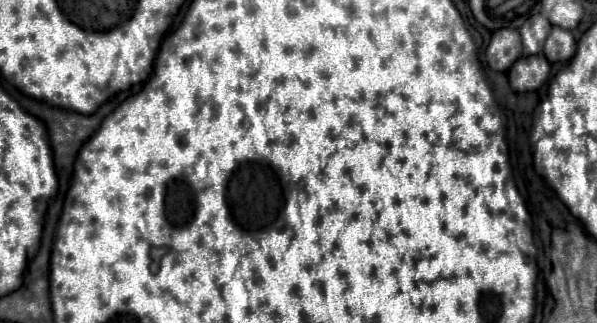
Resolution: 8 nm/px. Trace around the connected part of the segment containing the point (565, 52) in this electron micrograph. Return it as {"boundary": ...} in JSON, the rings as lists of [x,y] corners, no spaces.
{"boundary":[[[552,27],[546,43],[544,43],[544,55],[548,61],[568,61],[576,51],[576,41],[570,31],[562,27]]]}

